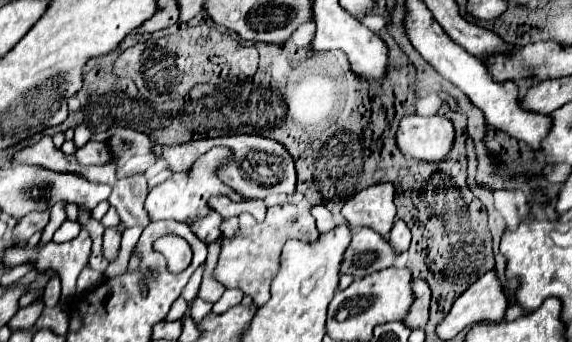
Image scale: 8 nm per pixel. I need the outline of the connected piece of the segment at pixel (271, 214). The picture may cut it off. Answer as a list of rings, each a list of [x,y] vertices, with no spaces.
[[[275,205],[267,209],[263,223],[257,223],[249,213],[241,213],[237,233],[233,237],[221,237],[221,253],[213,279],[225,287],[241,289],[257,307],[265,305],[269,301],[269,285],[279,269],[281,249],[289,239],[299,239],[305,243],[319,239],[319,231],[309,209],[299,209],[297,205]]]

